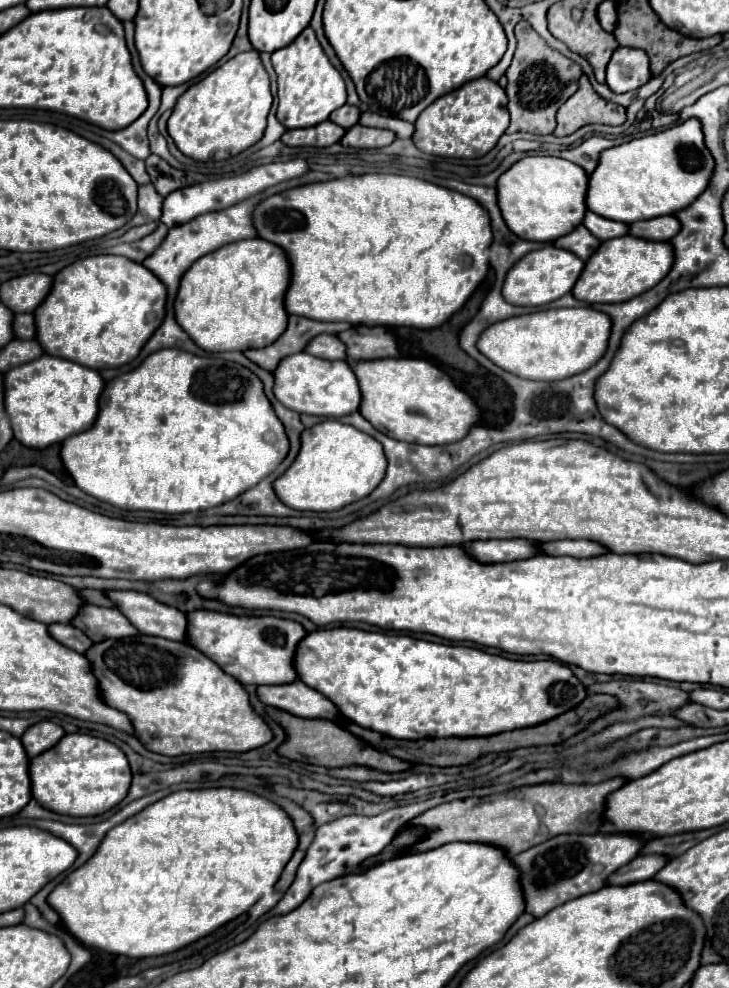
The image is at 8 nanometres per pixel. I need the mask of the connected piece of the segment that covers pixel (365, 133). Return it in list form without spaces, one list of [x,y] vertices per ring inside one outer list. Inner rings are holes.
[[[355,124],[345,132],[341,138],[343,146],[353,146],[353,148],[383,148],[389,146],[395,140],[395,134],[391,130],[381,130],[381,128],[367,128],[361,124]]]

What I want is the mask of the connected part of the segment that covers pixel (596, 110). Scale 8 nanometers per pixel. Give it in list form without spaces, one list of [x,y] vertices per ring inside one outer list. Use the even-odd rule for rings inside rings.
[[[585,74],[579,80],[577,92],[559,108],[555,136],[569,136],[585,124],[611,124],[625,122],[625,108],[601,98]]]

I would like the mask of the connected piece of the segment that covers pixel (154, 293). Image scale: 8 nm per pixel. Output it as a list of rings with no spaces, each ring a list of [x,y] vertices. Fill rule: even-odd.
[[[89,256],[73,262],[71,266],[59,270],[53,276],[51,292],[47,294],[43,306],[37,306],[37,310],[33,312],[37,328],[35,338],[37,342],[41,342],[41,348],[49,356],[67,358],[93,370],[117,368],[121,364],[131,362],[139,354],[141,346],[157,330],[157,326],[163,322],[165,302],[165,286],[143,264],[129,262],[121,256]]]

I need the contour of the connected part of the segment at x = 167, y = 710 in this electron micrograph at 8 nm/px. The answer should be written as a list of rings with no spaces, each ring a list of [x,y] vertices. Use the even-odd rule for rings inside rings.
[[[141,634],[121,638],[121,642],[105,640],[95,644],[85,656],[93,666],[105,702],[131,718],[135,736],[155,754],[181,756],[203,752],[249,752],[273,740],[273,730],[255,714],[245,686],[225,674],[213,660],[191,644]]]

